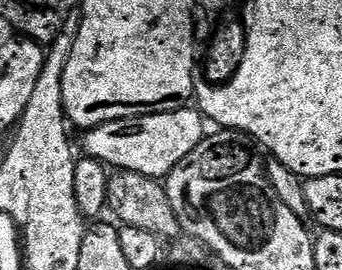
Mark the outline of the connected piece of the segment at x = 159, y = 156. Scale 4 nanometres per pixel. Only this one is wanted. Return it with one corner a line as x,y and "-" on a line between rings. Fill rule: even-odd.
194,107
177,109
171,113
126,117
122,121
109,121
103,125
97,125
94,129
85,130
83,137
86,138
82,141
81,152
92,159
103,161
107,167
114,171
126,170
155,179
165,179
207,136
208,130
206,130
205,124
207,125
207,122
204,120
203,114

